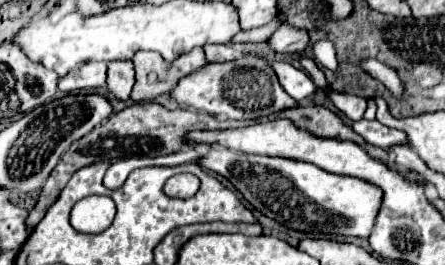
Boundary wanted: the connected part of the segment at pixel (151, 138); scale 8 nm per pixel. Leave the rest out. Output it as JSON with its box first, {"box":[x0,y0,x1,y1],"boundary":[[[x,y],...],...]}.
{"box":[27,103,241,231],"boundary":[[[135,103],[115,115],[111,115],[109,119],[105,119],[101,125],[93,127],[91,133],[83,135],[81,139],[73,141],[73,145],[61,155],[59,165],[53,169],[53,173],[49,175],[35,209],[30,211],[27,218],[27,227],[32,231],[34,227],[41,221],[41,217],[45,215],[45,211],[49,209],[49,205],[55,203],[55,199],[59,197],[59,193],[63,191],[63,187],[67,185],[67,181],[71,179],[71,175],[87,165],[93,163],[115,163],[119,159],[129,159],[129,157],[159,157],[159,155],[169,155],[173,151],[185,149],[189,147],[185,141],[185,133],[193,131],[193,129],[235,129],[241,127],[241,121],[233,121],[233,119],[225,119],[225,121],[217,121],[207,113],[195,113],[195,111],[187,111],[187,109],[175,109],[175,111],[167,111],[163,105],[159,103]]]}

